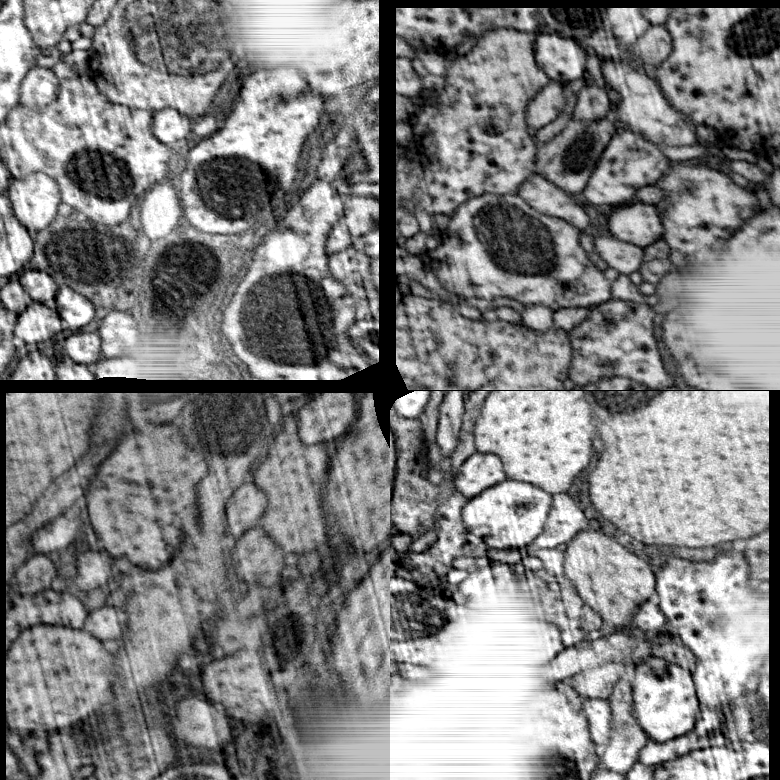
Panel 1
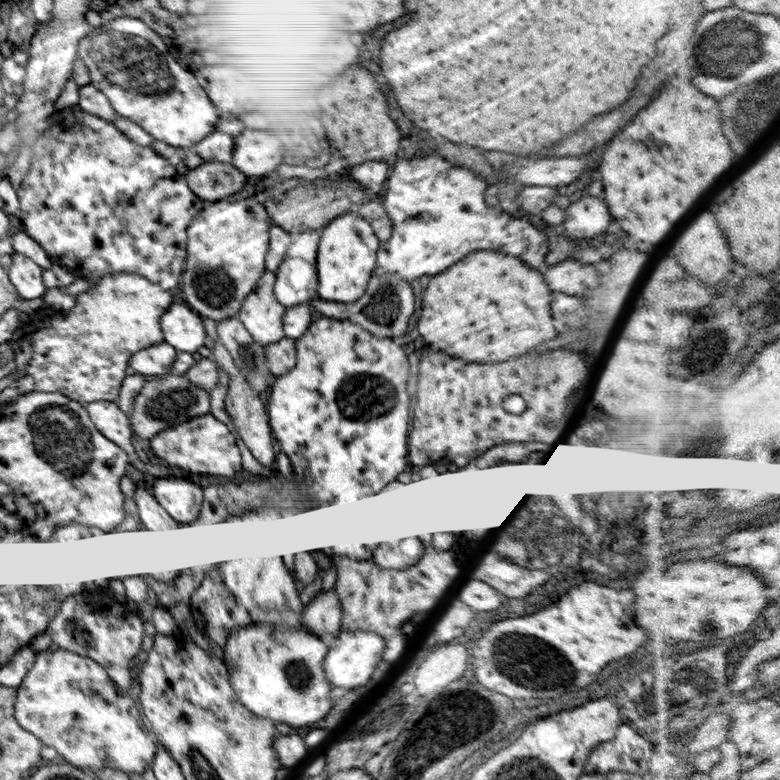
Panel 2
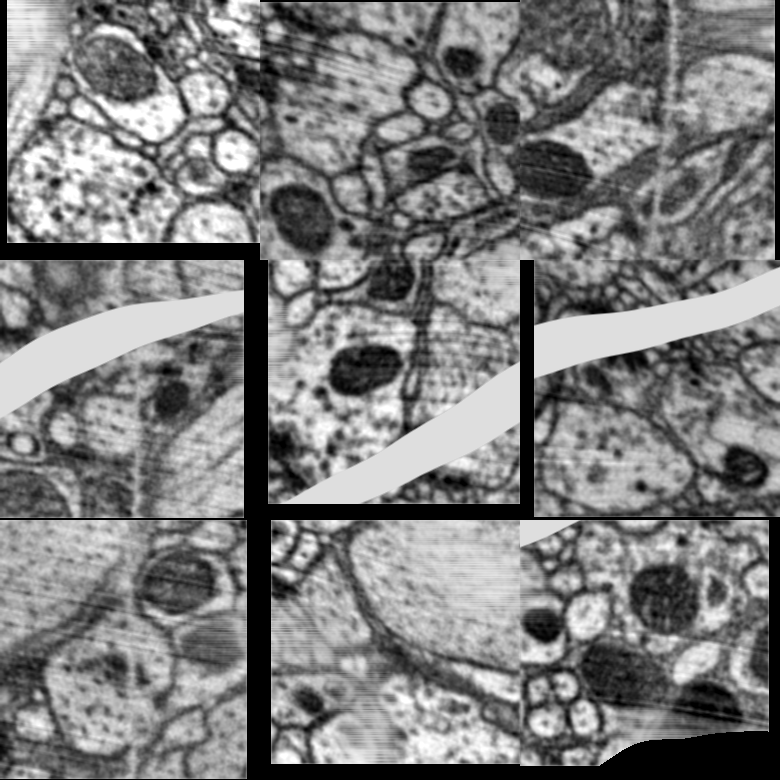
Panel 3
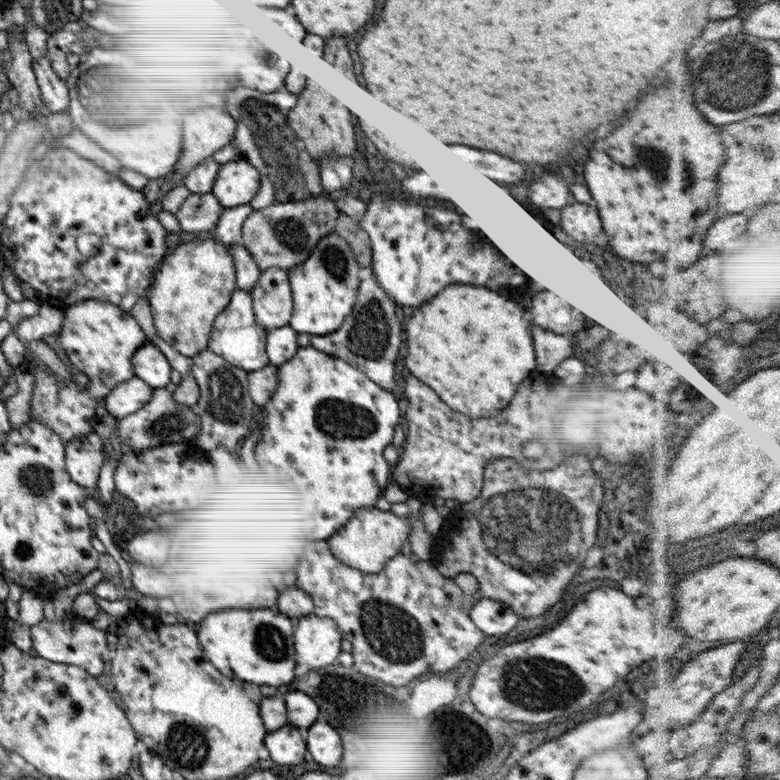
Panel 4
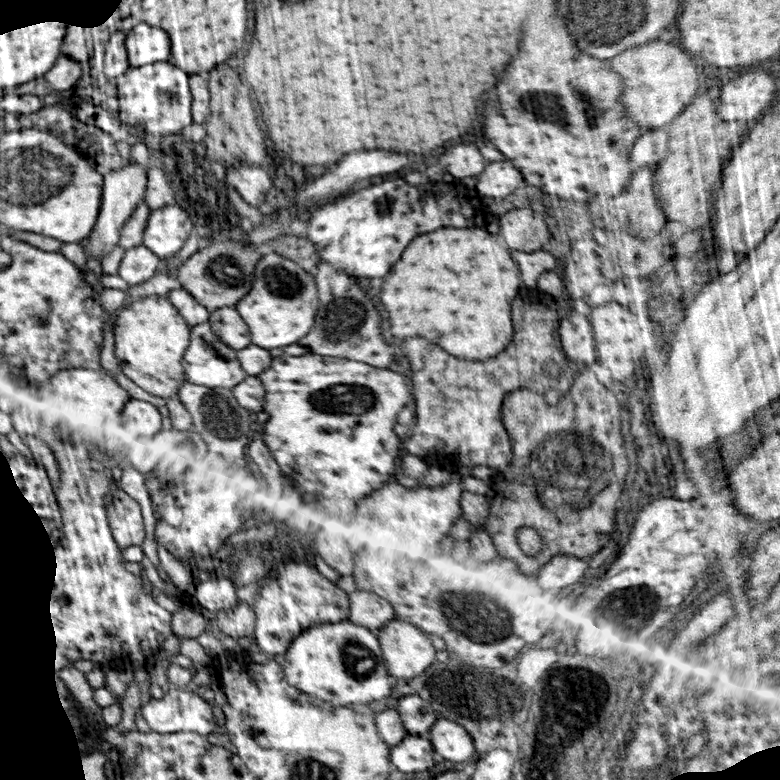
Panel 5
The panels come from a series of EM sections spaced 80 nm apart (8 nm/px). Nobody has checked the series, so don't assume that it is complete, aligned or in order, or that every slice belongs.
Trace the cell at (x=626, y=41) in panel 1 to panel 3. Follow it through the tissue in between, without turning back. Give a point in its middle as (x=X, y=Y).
(x=518, y=76)

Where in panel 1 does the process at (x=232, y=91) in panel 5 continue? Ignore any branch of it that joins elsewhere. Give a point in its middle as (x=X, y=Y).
(x=614, y=583)

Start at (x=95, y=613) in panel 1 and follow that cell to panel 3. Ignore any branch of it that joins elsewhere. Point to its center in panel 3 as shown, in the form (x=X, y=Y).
(x=17, y=273)

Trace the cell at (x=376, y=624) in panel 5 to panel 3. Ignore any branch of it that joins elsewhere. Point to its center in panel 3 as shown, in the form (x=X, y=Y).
(x=567, y=582)

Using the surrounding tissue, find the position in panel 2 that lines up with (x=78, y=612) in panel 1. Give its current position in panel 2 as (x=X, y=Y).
(x=542, y=254)

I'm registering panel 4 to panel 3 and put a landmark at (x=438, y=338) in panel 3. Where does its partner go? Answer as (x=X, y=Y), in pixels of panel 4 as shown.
(x=416, y=412)

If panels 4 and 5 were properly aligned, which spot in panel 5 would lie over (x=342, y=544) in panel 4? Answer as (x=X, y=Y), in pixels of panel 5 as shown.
(x=378, y=527)

